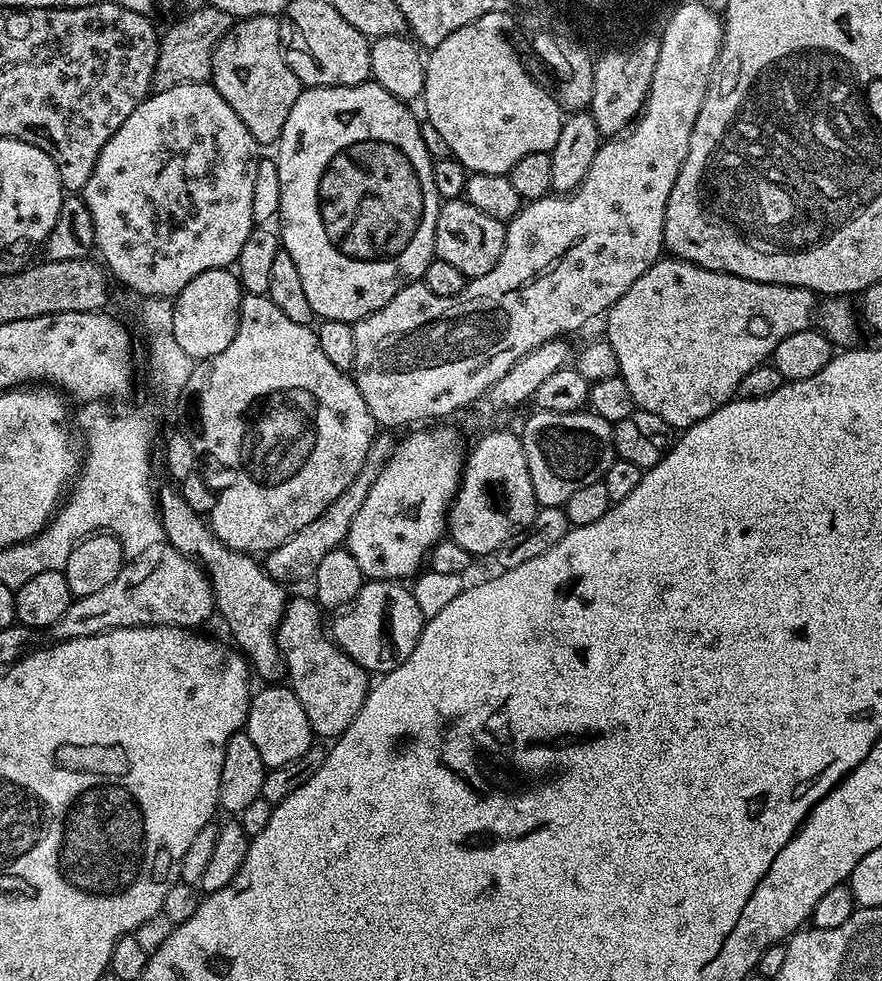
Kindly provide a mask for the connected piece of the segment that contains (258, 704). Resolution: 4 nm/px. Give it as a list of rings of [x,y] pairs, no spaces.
[[[264,686],[257,696],[255,693],[251,697],[246,725],[250,742],[254,742],[265,769],[286,766],[286,762],[294,762],[294,758],[302,758],[306,750],[314,747],[310,718],[306,718],[306,710],[302,710],[302,702],[298,702],[298,694],[294,694],[288,686],[272,687],[276,686]]]

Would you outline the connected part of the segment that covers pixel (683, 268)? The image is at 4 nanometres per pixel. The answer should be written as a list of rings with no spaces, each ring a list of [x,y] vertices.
[[[661,258],[608,309],[606,339],[614,346],[614,354],[618,354],[619,376],[630,386],[637,409],[658,414],[674,430],[683,430],[702,422],[702,418],[733,399],[739,393],[742,378],[765,363],[782,338],[810,327],[817,312],[818,296],[809,288],[763,284],[699,268],[684,260]]]

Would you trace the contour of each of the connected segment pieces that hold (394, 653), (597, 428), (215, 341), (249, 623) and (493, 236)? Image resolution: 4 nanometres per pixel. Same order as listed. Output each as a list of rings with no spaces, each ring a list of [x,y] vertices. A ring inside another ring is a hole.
[[[368,580],[352,603],[337,616],[340,617],[330,624],[332,641],[369,674],[383,674],[402,666],[410,658],[410,650],[414,650],[426,623],[422,610],[418,610],[418,602],[414,602],[411,587],[394,580]]]
[[[591,410],[579,412],[541,412],[533,411],[533,416],[524,424],[522,439],[524,453],[530,470],[530,482],[534,486],[536,503],[540,508],[558,508],[563,506],[577,490],[584,489],[591,484],[599,484],[604,479],[606,470],[618,458],[614,446],[612,425],[606,418],[598,418]]]
[[[215,268],[206,270],[206,274],[198,274],[198,278],[192,279],[174,297],[174,338],[178,338],[178,346],[182,346],[182,350],[186,350],[194,362],[214,358],[214,354],[222,354],[222,350],[234,342],[241,295],[240,280],[235,271]]]
[[[175,487],[159,489],[158,511],[164,527],[164,540],[195,558],[208,573],[215,611],[224,619],[229,634],[236,639],[235,647],[246,657],[251,671],[255,675],[257,672],[264,682],[275,681],[272,679],[282,672],[282,657],[276,645],[276,627],[280,625],[284,613],[285,585],[263,571],[261,561],[255,555],[227,548],[200,515],[186,506]]]
[[[464,198],[441,203],[438,222],[434,226],[435,259],[450,262],[450,266],[462,270],[462,274],[469,278],[481,276],[494,270],[507,242],[505,221],[490,218],[490,214],[482,214],[482,210],[478,210]]]

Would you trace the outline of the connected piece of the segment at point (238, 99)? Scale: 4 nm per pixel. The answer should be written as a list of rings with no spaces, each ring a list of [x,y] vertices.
[[[254,16],[237,19],[232,29],[220,38],[212,52],[212,78],[210,83],[230,102],[230,110],[242,118],[246,130],[250,130],[256,143],[261,146],[275,145],[282,134],[282,126],[286,126],[286,118],[290,114],[290,106],[298,102],[298,94],[302,91],[300,79],[290,70],[284,61],[284,52],[280,48],[280,22],[275,16]]]

